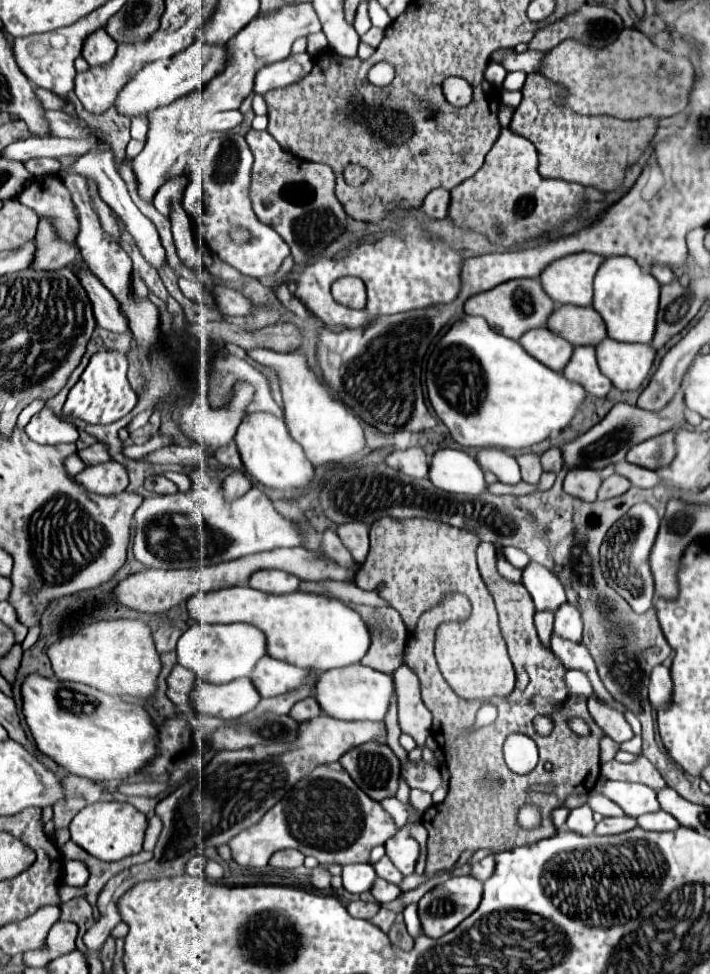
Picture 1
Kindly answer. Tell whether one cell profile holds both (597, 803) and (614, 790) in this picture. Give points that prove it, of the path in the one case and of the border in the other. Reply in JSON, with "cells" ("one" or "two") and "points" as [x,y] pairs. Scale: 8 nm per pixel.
{"cells":"two","points":[[590,798],[596,795],[603,795],[604,797],[610,799],[610,801],[614,801],[614,803],[617,803],[624,810],[625,814]]}

